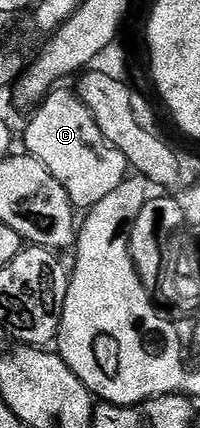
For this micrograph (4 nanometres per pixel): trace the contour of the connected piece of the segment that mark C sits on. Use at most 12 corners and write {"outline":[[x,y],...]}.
{"outline":[[61,88],[33,109],[25,151],[75,209],[128,178],[81,95]]}

